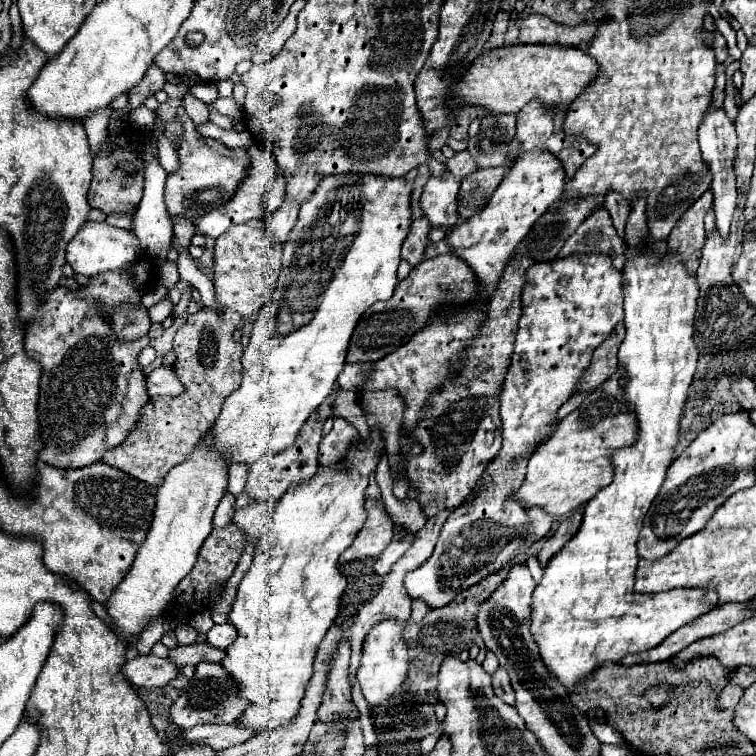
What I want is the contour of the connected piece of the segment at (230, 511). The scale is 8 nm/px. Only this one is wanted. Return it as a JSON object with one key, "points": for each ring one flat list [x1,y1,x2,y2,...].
{"points":[[226,493,226,495,222,497,222,501,220,501,220,505,218,505,216,513,214,513,214,527,224,527,224,525,228,525,228,521,230,521,232,515,234,515,234,501,236,501,236,497,232,497,230,493]]}

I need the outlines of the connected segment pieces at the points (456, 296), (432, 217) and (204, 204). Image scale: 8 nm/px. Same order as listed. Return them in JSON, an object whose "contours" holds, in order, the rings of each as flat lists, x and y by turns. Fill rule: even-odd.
{"contours":[[[454,254,438,255,434,259,426,259,420,265,416,265,410,275,398,283,394,295,388,301,380,301,372,305,360,319,360,323,354,329,350,349,348,349,348,365,342,369,342,375,338,377,338,387,346,391,360,393,364,389,364,377,368,369,372,369,374,361,380,357,386,357,392,353,392,349,398,349,416,333,416,329,424,329,428,323,428,317,432,317,432,309,440,305,440,301,468,301,468,297,476,297,476,277,472,277,472,269,460,261,460,257],[350,363,372,363,372,365,350,365]],[[446,171,444,179,430,177,420,197,420,207,426,213,432,227,452,227,458,223,458,209,456,209,456,195,460,183]],[[182,104,178,107,176,115,180,117,182,127,184,127,184,141,178,149,182,165,174,175,168,177,164,199,166,199,168,213,172,219,186,217,194,221,202,213,208,213,210,209,216,209,234,197,236,189,242,183,242,177,248,177,250,157,244,147,230,149,212,137,200,135,198,125,190,121]]]}

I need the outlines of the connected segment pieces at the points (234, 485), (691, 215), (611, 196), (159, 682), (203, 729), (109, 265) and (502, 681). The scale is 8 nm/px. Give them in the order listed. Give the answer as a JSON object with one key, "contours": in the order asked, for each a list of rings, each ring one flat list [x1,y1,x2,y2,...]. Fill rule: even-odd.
{"contours":[[[232,465,228,475,228,491,238,497,244,491,246,477,248,477,248,465]],[[706,191,674,225,668,237,668,249,678,253,690,271,698,269,700,263,700,249,706,241,704,231,704,215,712,205,712,193]],[[608,193,606,201,604,201,604,207,610,211,616,231,620,233,620,237,624,237,624,227,626,227,630,205,624,201,624,197,620,197,620,193]],[[136,655,124,665,124,675,134,687,154,689,168,685,180,669,172,665,168,659,160,659,156,655]],[[220,723,220,725,198,725,188,731,184,731,186,743,208,743,214,751,228,749,232,745,240,745,248,741,252,735,252,729,240,729,236,723]],[[84,223,66,249,66,261,72,265,74,273,80,273,86,277,92,277,104,271,124,269,132,265,136,257,140,257,140,243,136,235,132,231,124,231,108,223],[136,249,138,249,138,255,136,255]],[[500,667,494,675,492,675,492,681,494,681,494,693,508,705,514,705,516,703,516,697,514,697,514,689,510,685,510,677,508,673]]]}

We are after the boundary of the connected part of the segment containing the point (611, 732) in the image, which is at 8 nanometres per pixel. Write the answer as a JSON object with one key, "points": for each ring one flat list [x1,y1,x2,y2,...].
{"points":[[589,718,588,721,593,733,601,743,616,745,624,744,622,735,618,733,612,726,608,725,607,723,600,724,595,718]]}

